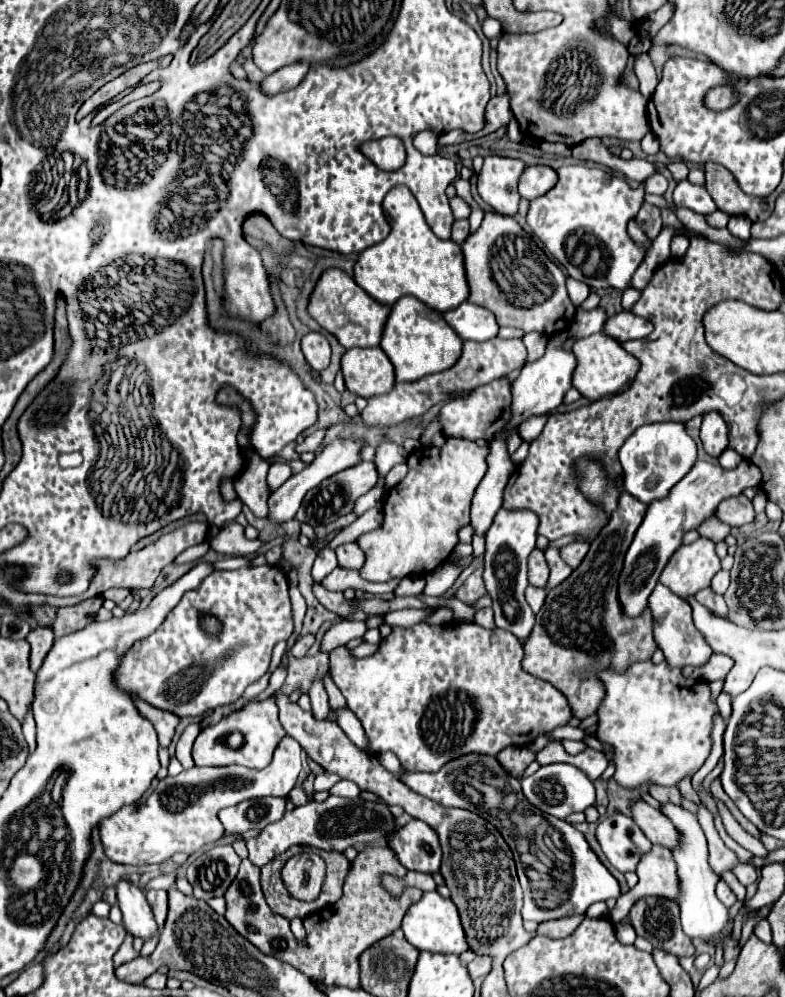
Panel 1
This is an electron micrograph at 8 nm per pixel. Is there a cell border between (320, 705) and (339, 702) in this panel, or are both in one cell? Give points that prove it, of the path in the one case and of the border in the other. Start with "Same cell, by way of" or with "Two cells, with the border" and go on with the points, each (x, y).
Two cells, with the border (323, 677), (325, 690), (328, 694), (328, 701), (332, 709)

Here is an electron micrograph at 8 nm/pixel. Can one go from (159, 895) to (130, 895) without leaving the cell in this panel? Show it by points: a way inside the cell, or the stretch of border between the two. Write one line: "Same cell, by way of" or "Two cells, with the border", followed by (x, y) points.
Two cells, with the border (145, 893), (145, 896), (147, 897), (147, 902), (149, 903), (149, 906), (151, 906), (152, 908), (155, 920), (157, 921), (158, 927), (160, 929)

